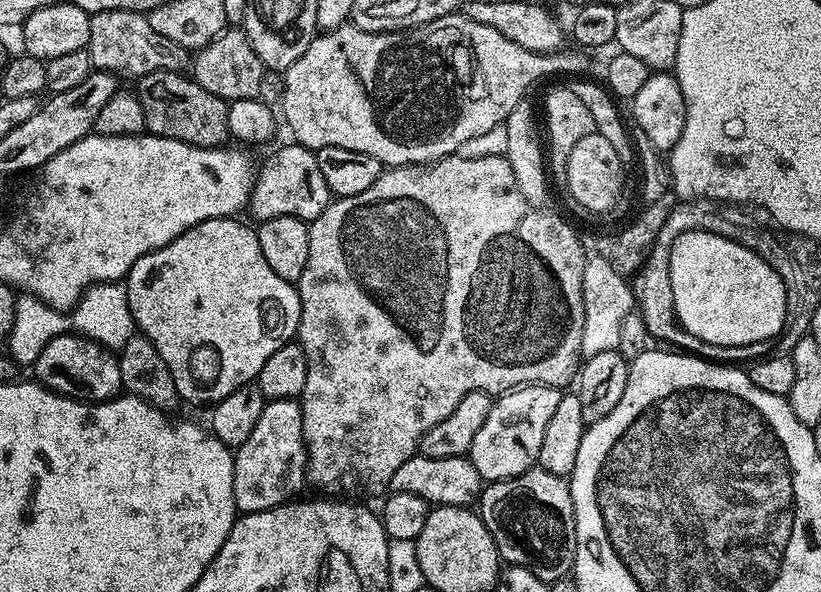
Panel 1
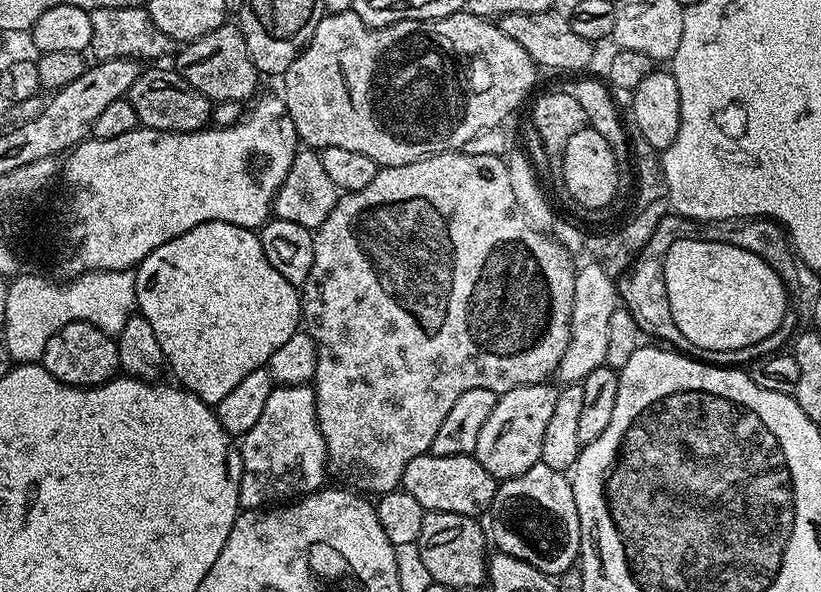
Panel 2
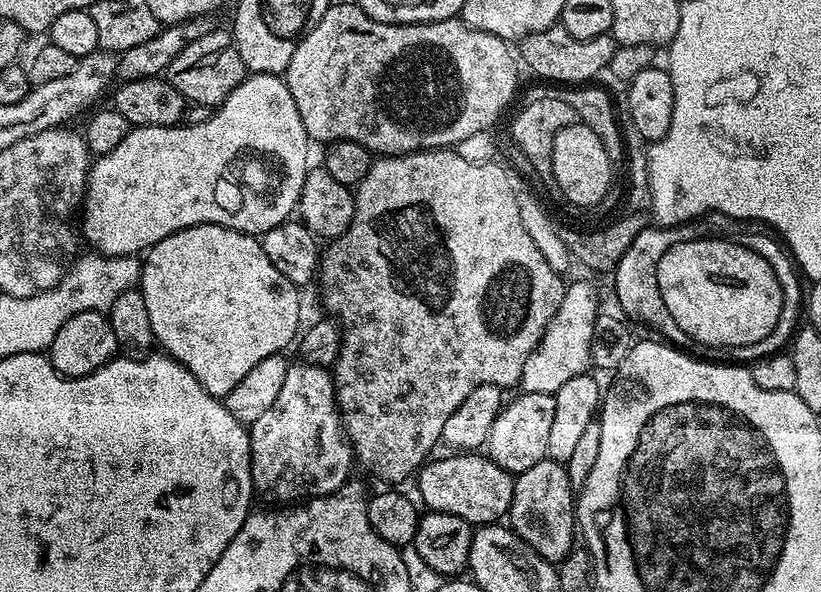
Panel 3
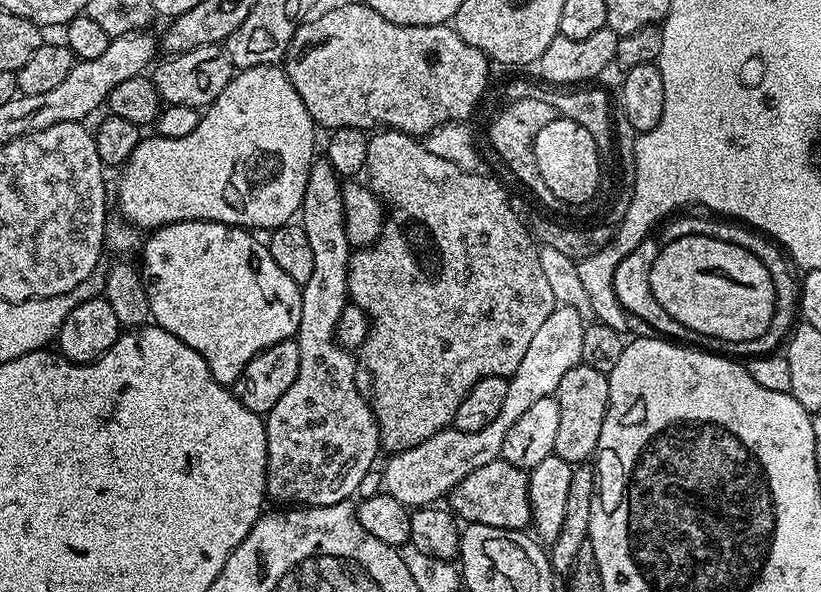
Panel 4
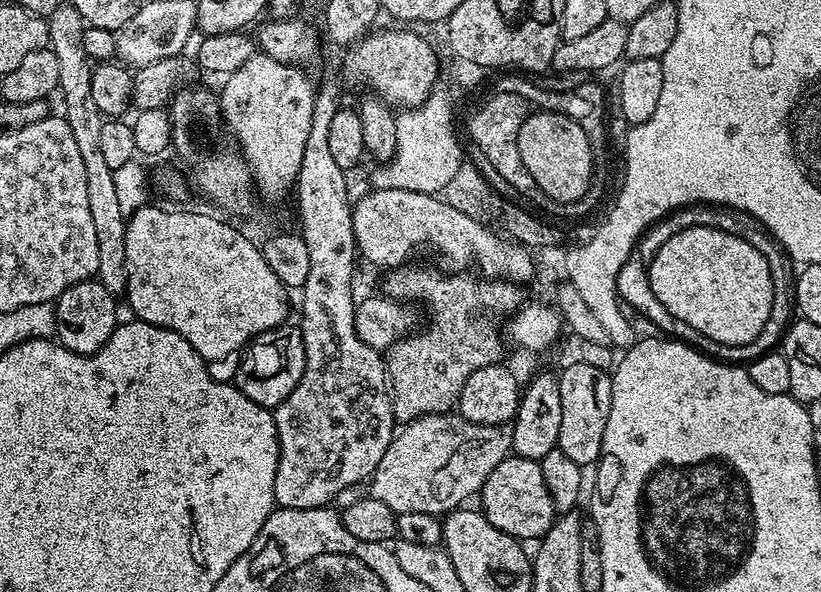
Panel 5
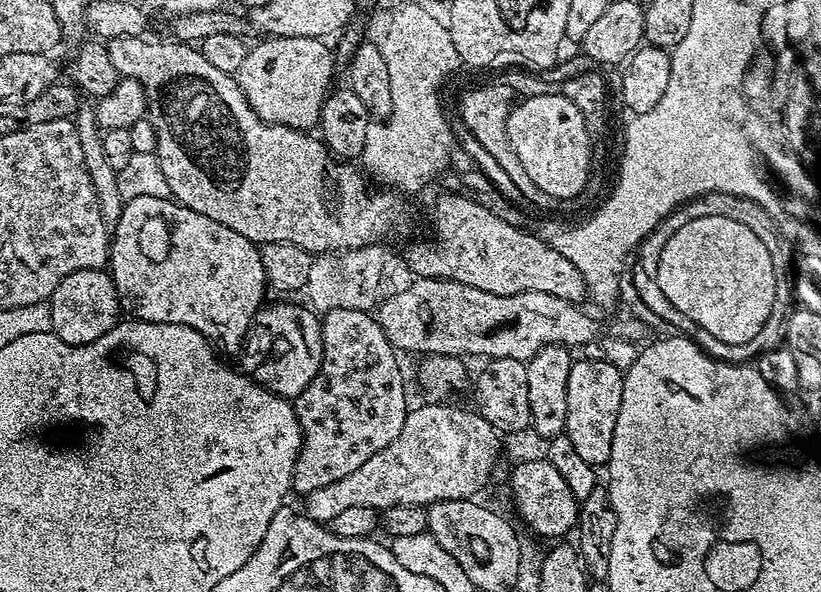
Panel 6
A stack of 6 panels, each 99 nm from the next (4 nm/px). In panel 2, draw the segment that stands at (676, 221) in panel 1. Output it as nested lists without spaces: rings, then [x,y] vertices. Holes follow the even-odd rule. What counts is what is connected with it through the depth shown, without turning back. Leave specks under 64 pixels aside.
[[[661,224],[654,230],[646,246],[638,254],[631,268],[621,273],[616,280],[619,303],[633,316],[634,320],[650,338],[658,339],[675,351],[684,354],[689,351],[688,339],[678,330],[678,322],[674,322],[674,314],[670,314],[666,282],[664,281],[664,228]]]

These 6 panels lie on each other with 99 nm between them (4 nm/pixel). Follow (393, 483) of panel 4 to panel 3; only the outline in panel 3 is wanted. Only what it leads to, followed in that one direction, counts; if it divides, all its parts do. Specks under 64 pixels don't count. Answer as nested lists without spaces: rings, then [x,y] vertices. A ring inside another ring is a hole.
[[[584,280],[569,283],[564,289],[564,297],[554,314],[554,318],[546,326],[538,346],[526,357],[526,366],[522,366],[522,378],[519,387],[527,392],[538,394],[554,394],[570,378],[585,375],[593,367],[591,360],[591,338],[594,336],[596,308],[596,292]]]

